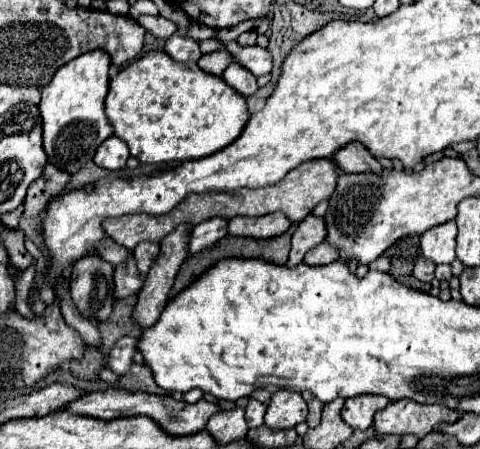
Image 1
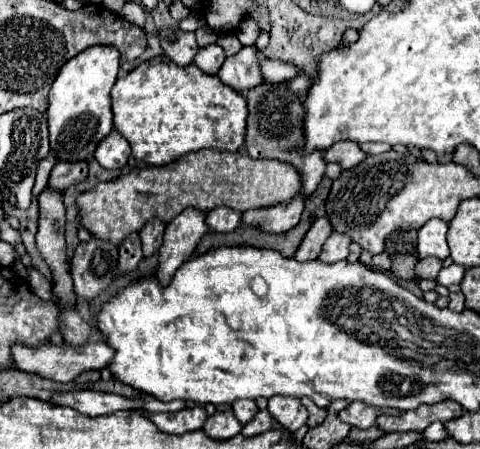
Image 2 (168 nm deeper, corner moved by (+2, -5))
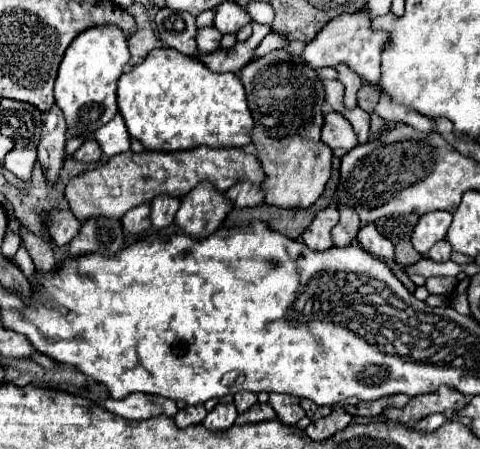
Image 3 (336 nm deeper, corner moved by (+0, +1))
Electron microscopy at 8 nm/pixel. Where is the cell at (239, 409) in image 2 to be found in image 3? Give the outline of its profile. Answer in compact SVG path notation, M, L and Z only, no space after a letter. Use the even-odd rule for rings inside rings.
M238 392L238 394L234 396L234 404L236 404L238 412L242 414L242 412L246 412L250 406L256 404L256 394L252 394L252 392Z

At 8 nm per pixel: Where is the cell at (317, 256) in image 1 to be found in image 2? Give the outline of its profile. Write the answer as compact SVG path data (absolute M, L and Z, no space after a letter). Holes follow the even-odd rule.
M332 232L330 238L326 240L326 244L324 244L318 260L324 262L324 264L334 264L338 260L346 260L348 246L350 246L350 240L346 240L346 236L342 236L338 232Z

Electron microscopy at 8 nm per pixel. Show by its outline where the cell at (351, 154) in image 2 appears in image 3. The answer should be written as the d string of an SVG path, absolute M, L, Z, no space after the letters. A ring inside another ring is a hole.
M330 110L324 116L324 126L322 126L322 142L326 146L330 146L332 150L336 148L344 148L344 150L352 150L358 140L356 134L352 130L352 124L344 118L342 112L334 112Z

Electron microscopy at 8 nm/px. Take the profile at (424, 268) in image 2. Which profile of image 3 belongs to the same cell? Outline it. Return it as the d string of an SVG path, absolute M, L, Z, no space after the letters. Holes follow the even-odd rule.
M440 240L440 242L436 242L432 248L430 248L430 258L434 260L434 262L446 262L446 260L450 260L450 254L452 254L452 246L448 244L448 240Z

